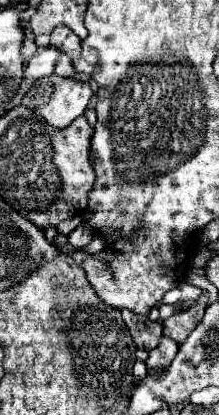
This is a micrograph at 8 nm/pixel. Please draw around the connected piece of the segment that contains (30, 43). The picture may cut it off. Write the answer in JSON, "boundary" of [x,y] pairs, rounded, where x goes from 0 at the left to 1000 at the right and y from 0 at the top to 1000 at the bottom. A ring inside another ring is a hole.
{"boundary":[[[132,51],[105,53],[110,77],[114,77],[114,96],[105,104],[105,116],[96,120],[100,145],[110,159],[132,152],[132,145],[160,133],[164,108],[155,101],[155,82],[142,77],[142,67],[132,67]]]}

